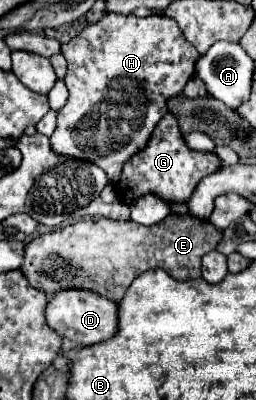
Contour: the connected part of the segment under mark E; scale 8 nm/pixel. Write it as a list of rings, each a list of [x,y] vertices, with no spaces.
[[[169,214],[155,226],[141,226],[133,220],[81,220],[73,226],[33,238],[23,254],[21,274],[29,284],[47,296],[63,288],[87,288],[113,302],[119,302],[131,282],[151,270],[161,268],[175,280],[195,280],[201,276],[201,258],[217,248],[221,232],[211,222],[191,214]]]

